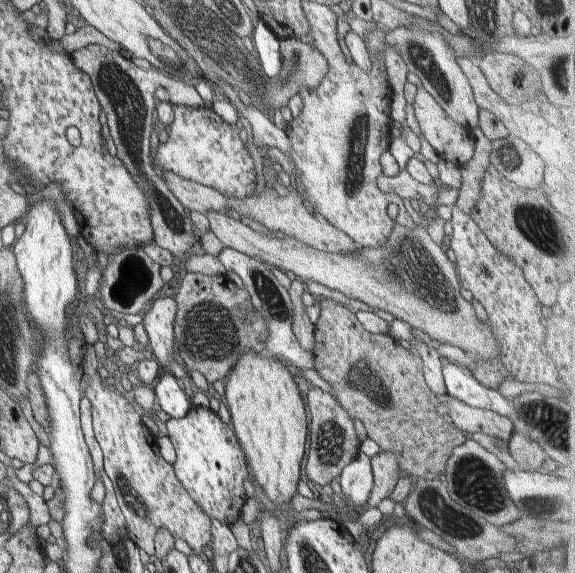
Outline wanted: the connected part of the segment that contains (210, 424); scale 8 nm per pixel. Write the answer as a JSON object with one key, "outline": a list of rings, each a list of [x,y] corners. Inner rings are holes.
{"outline":[[[194,404],[185,417],[170,417],[166,427],[176,451],[176,461],[172,466],[179,483],[209,519],[217,519],[230,527],[239,520],[241,507],[247,498],[243,482],[250,478],[247,457],[237,435],[215,411]]]}

